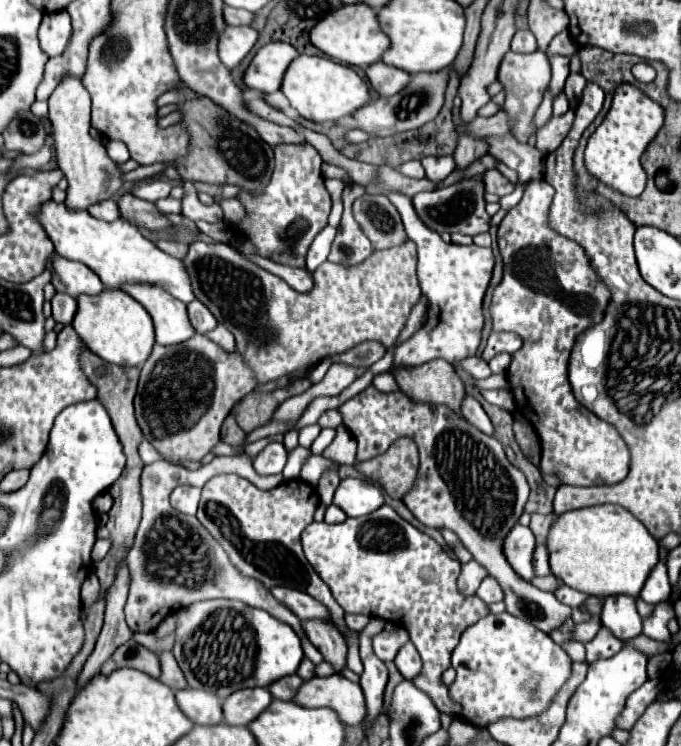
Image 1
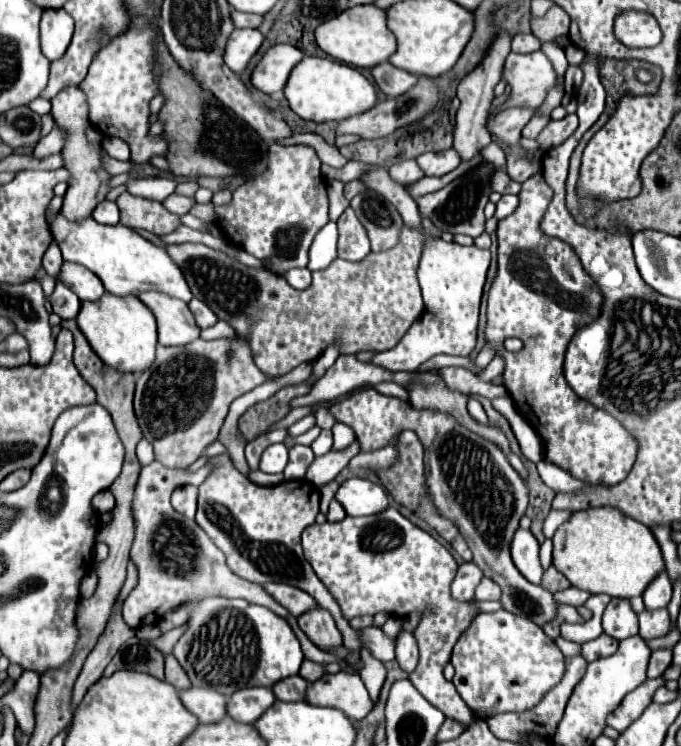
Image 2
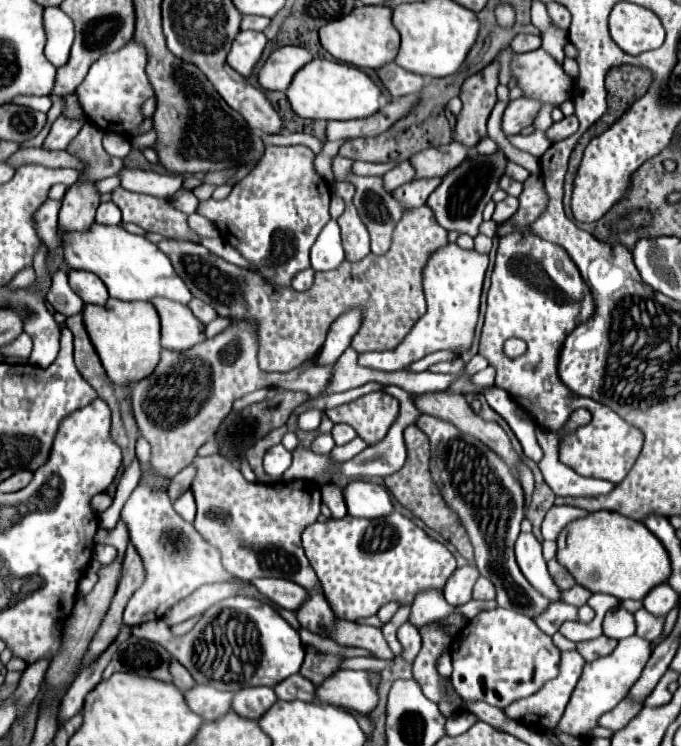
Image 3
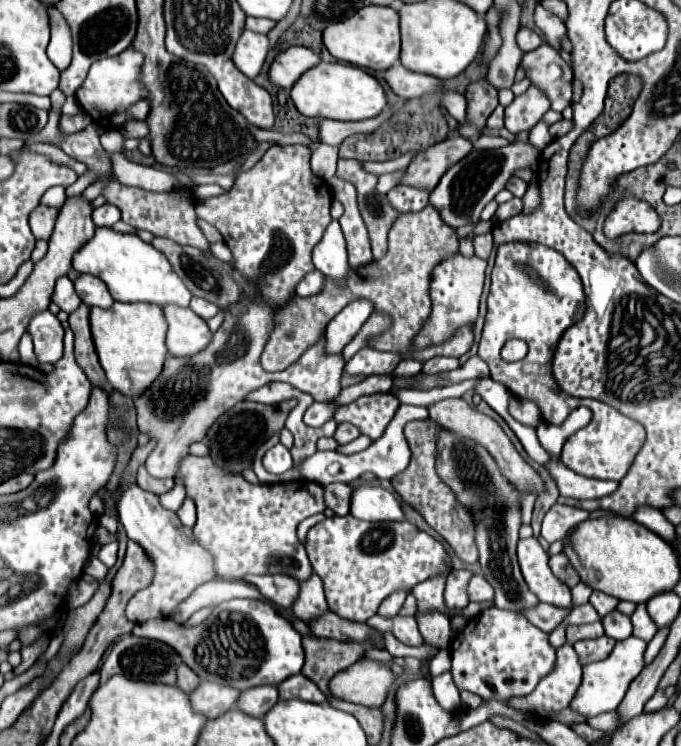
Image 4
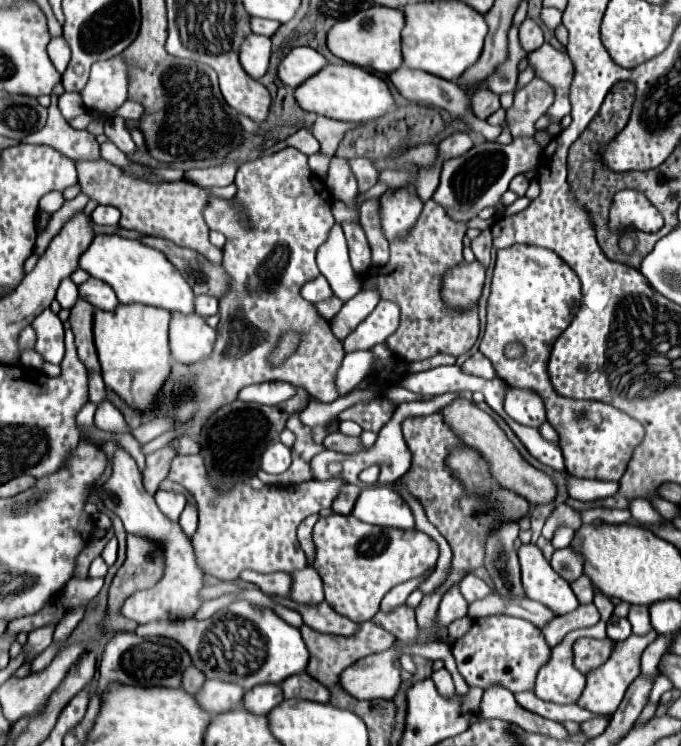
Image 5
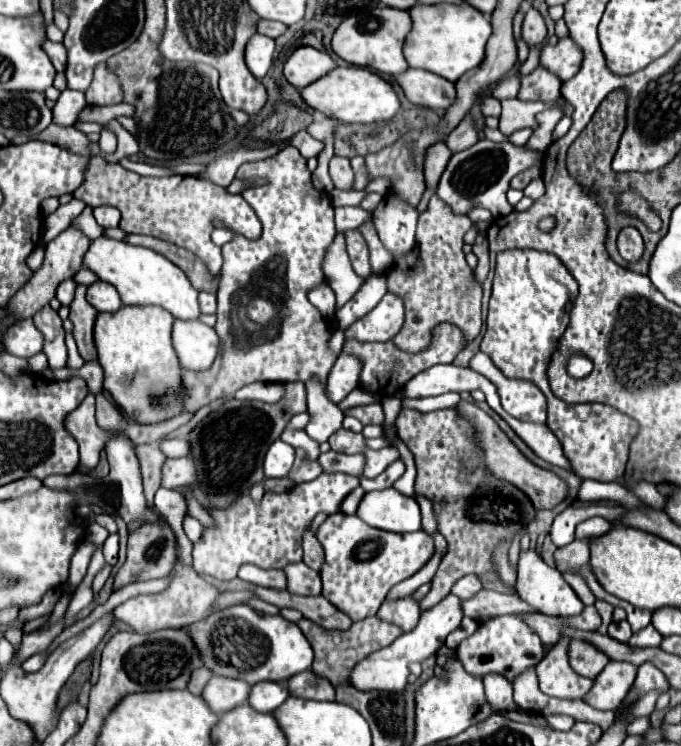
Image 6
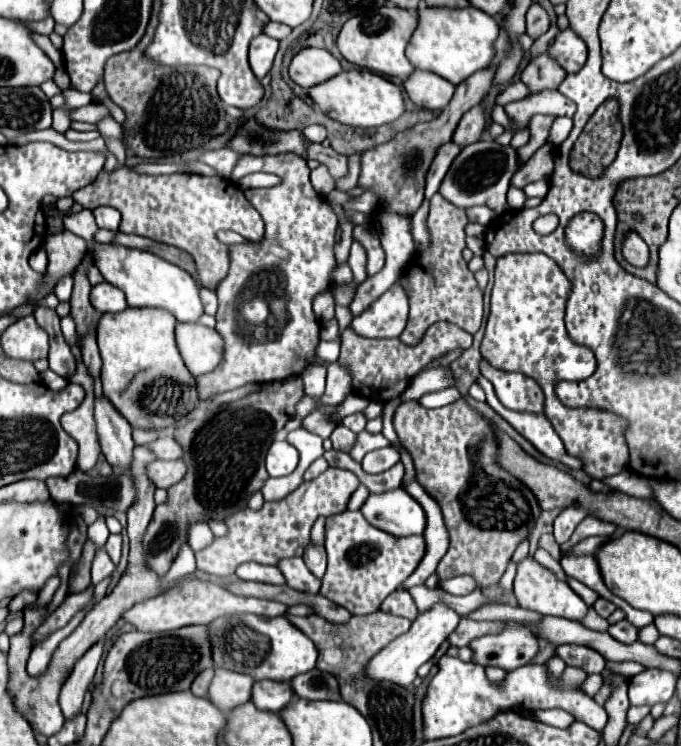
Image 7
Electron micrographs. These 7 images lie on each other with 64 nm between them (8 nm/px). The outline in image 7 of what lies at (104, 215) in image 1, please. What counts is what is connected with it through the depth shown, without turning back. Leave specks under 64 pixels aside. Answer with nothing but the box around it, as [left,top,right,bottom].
[94,206,120,230]

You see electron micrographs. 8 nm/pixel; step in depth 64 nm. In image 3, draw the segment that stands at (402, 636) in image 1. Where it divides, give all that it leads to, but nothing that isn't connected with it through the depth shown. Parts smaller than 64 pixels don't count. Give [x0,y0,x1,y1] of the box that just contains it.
[332,620,394,660]

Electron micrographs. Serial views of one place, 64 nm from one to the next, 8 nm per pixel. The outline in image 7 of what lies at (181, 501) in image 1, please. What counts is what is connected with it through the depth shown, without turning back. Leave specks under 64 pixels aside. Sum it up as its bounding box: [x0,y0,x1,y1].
[188,524,214,550]

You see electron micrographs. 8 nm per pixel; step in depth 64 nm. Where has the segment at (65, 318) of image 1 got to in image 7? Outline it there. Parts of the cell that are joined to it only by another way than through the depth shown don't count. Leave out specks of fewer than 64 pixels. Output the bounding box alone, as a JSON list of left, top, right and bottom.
[54,276,74,302]

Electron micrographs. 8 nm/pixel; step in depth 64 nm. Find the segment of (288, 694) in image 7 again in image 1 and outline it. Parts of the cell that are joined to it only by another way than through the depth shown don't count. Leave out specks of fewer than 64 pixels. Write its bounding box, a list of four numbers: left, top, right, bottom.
[224,688,272,726]

